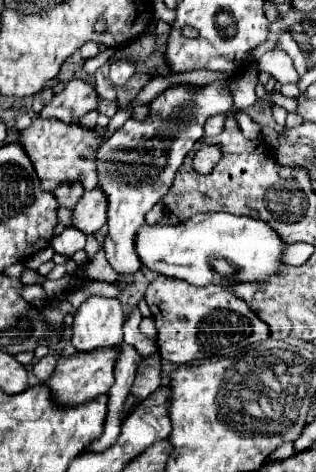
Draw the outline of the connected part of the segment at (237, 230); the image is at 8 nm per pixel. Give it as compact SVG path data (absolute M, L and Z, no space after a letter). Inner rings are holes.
M199 213L185 223L151 227L143 225L135 239L137 255L141 263L153 271L159 271L167 277L179 277L193 285L221 285L233 287L237 283L255 283L267 281L275 277L277 271L285 265L283 251L285 241L277 237L277 231L269 227L265 221L257 221L253 217L237 217L231 213ZM213 259L225 259L235 273L231 277L223 277L211 265Z

